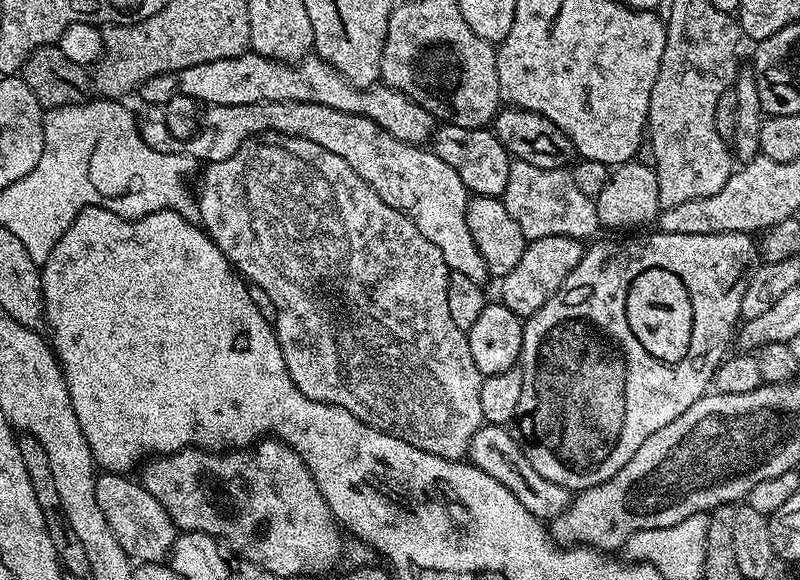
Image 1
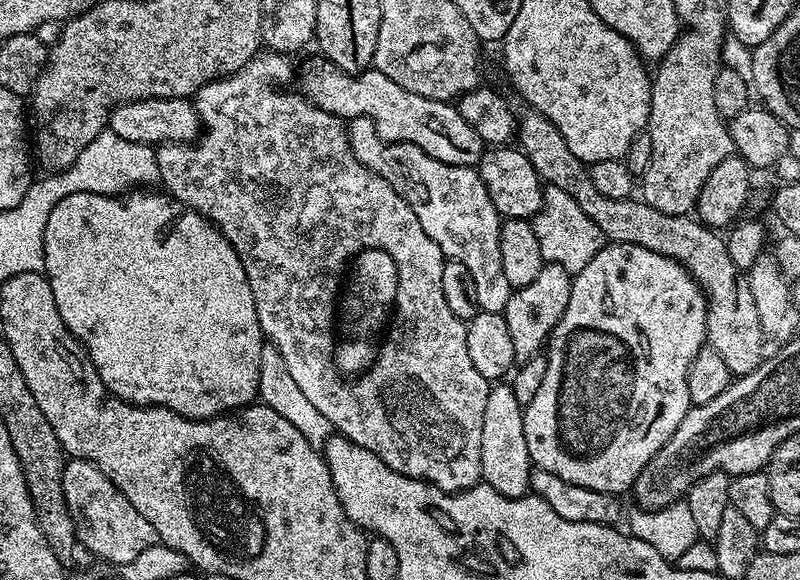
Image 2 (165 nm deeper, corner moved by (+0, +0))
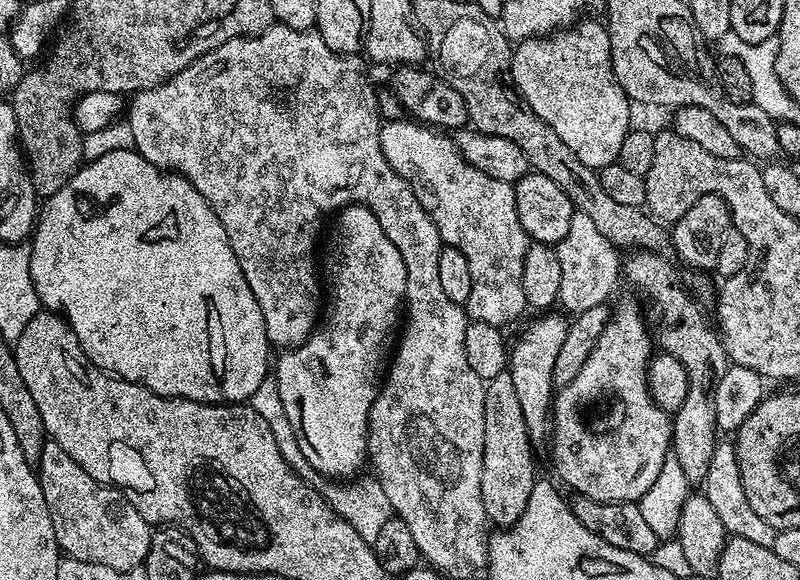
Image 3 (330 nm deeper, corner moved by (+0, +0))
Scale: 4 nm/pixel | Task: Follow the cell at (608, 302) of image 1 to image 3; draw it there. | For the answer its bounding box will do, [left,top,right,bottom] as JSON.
[550,300,672,504]

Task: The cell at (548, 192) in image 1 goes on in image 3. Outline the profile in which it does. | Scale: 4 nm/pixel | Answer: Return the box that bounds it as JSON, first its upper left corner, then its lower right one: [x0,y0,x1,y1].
[555,211,622,314]

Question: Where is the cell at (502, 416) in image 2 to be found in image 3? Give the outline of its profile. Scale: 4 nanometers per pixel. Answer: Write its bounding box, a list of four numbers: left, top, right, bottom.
[482,370,538,529]

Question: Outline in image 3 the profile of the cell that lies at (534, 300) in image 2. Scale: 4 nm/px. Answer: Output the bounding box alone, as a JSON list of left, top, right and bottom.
[506,314,569,446]

